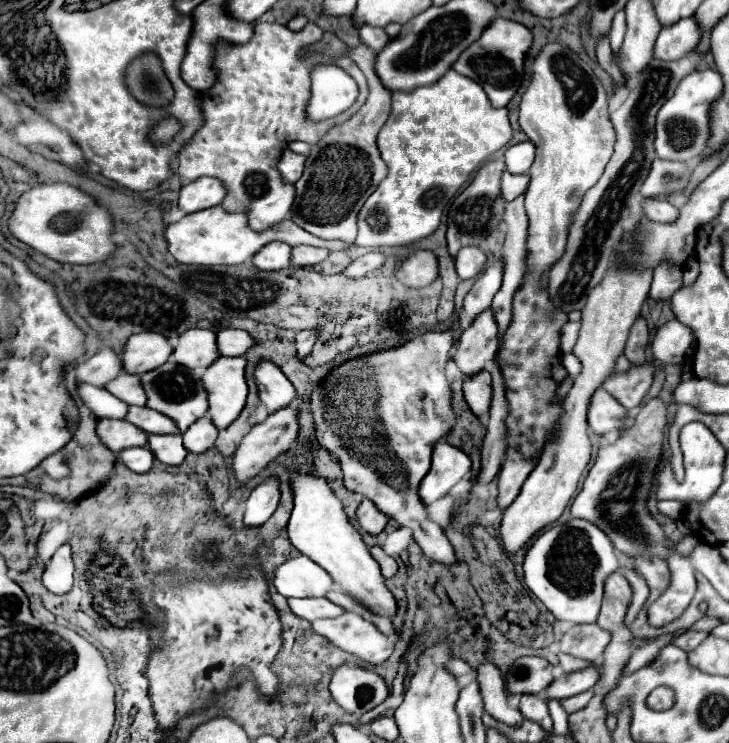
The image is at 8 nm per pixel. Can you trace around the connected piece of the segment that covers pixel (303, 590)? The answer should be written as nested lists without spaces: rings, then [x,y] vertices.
[[[306,555],[288,559],[274,569],[272,585],[284,597],[324,597],[332,577]]]

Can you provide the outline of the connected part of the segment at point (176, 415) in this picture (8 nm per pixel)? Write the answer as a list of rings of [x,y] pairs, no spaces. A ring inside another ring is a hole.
[[[166,361],[164,365],[140,375],[140,381],[142,381],[144,393],[148,397],[146,407],[160,411],[162,415],[176,421],[180,433],[184,433],[200,417],[204,417],[204,413],[208,409],[208,399],[206,399],[206,391],[202,387],[198,369],[192,371],[192,369],[186,369],[182,365],[176,365],[174,361]]]

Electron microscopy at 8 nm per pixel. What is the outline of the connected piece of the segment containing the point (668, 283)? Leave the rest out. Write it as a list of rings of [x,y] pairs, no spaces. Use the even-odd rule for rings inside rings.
[[[658,267],[654,271],[654,281],[650,289],[650,297],[656,301],[670,299],[682,287],[682,269],[680,267]]]

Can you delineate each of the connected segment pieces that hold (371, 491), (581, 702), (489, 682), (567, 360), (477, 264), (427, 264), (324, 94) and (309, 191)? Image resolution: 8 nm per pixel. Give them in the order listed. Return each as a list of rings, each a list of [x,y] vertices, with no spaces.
[[[454,329],[442,333],[426,331],[424,335],[418,335],[396,349],[354,357],[334,367],[314,387],[308,403],[314,417],[316,439],[326,451],[334,455],[334,459],[342,467],[346,489],[374,501],[374,505],[378,505],[378,509],[388,517],[394,517],[398,525],[410,527],[422,551],[430,559],[446,565],[452,565],[456,561],[454,549],[446,539],[442,527],[428,517],[426,507],[418,497],[418,485],[430,471],[430,457],[434,445],[456,425],[456,415],[450,405],[452,389],[444,375],[446,363],[450,361],[452,355],[452,345],[454,345]]]
[[[590,689],[590,691],[584,691],[584,693],[580,693],[580,695],[568,697],[568,699],[564,699],[564,701],[562,701],[562,707],[564,707],[568,713],[580,711],[580,709],[584,709],[584,707],[588,705],[588,701],[592,699],[592,695],[594,695],[594,691]]]
[[[486,661],[478,665],[478,683],[480,683],[480,695],[484,699],[486,713],[490,713],[494,719],[506,725],[520,725],[524,721],[520,709],[510,705],[502,673],[494,663]]]
[[[573,353],[563,354],[562,364],[565,367],[568,376],[575,378],[581,371],[581,363]]]
[[[464,247],[456,255],[456,273],[460,279],[476,279],[486,267],[486,255],[478,247]]]
[[[416,251],[394,271],[394,275],[406,287],[426,287],[438,277],[438,259],[432,251]]]
[[[334,63],[314,65],[312,77],[312,99],[308,105],[310,119],[330,119],[350,109],[358,97],[356,81]]]
[[[360,43],[350,51],[350,57],[358,63],[362,73],[368,79],[370,97],[366,105],[346,123],[332,127],[318,143],[312,145],[310,155],[306,157],[304,175],[296,181],[296,201],[292,207],[292,221],[304,231],[322,237],[322,239],[340,239],[346,243],[354,243],[358,225],[356,217],[362,209],[364,201],[376,191],[380,181],[388,175],[388,167],[380,157],[376,147],[376,135],[386,123],[392,101],[390,91],[380,83],[374,63],[376,51]]]

